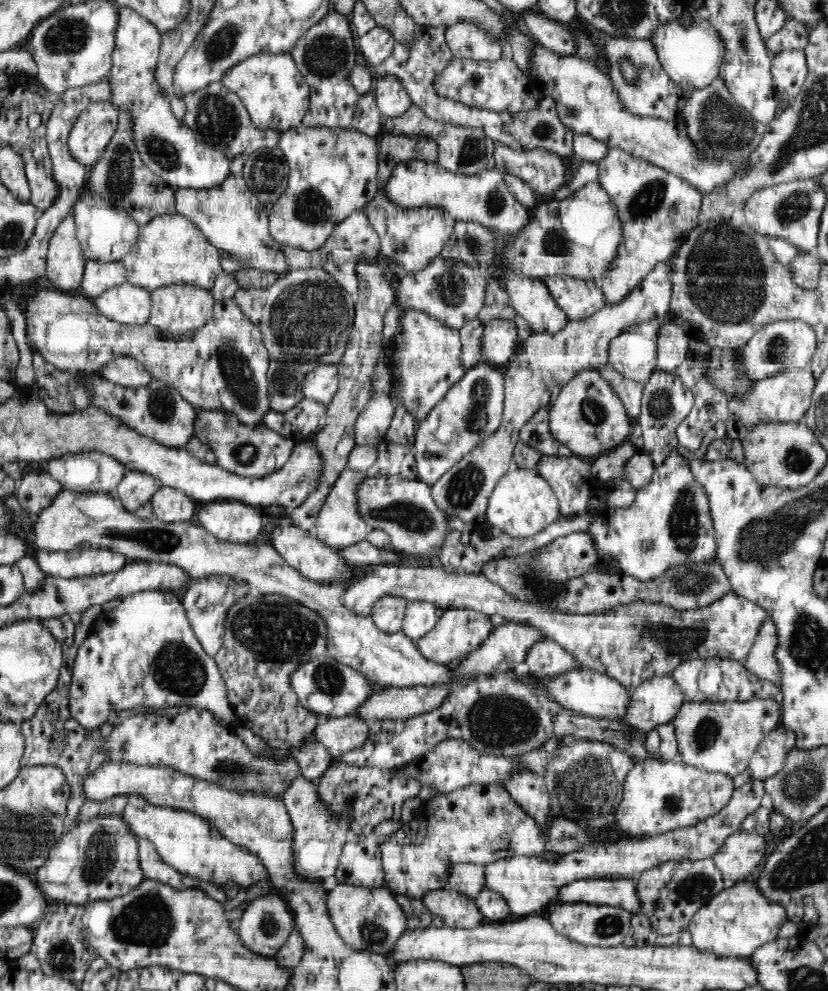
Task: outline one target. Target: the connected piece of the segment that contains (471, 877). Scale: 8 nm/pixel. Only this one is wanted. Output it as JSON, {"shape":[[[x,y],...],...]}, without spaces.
{"shape":[[[478,863],[454,864],[448,873],[446,889],[474,900],[486,888],[485,866]]]}

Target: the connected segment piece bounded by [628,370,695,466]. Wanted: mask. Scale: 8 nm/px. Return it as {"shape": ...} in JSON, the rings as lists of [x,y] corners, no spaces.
{"shape":[[[655,370],[644,386],[645,390],[641,414],[638,416],[637,427],[634,428],[634,432],[632,432],[632,436],[630,436],[628,440],[636,445],[638,453],[642,452],[651,455],[652,463],[657,466],[661,465],[664,460],[667,459],[668,453],[676,452],[676,450],[680,450],[680,452],[682,452],[682,450],[686,450],[686,448],[682,448],[679,444],[676,430],[678,429],[679,424],[686,419],[686,416],[691,414],[695,404],[695,399],[693,393],[684,386],[681,379],[675,375],[674,372],[670,373]]]}

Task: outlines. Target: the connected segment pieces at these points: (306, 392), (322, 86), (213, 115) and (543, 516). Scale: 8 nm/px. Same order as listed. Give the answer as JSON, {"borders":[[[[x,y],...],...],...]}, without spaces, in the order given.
{"borders":[[[[320,364],[306,376],[301,377],[303,397],[328,405],[334,399],[339,386],[338,366]]],[[[332,10],[320,23],[312,26],[292,48],[290,53],[294,62],[310,85],[311,103],[301,120],[306,127],[344,128],[360,131],[371,137],[379,134],[383,118],[377,102],[368,94],[361,98],[362,94],[354,88],[351,81],[351,72],[358,65],[354,41],[349,17]]],[[[222,81],[211,82],[182,98],[186,105],[182,121],[195,133],[195,139],[214,150],[224,152],[230,162],[236,154],[249,155],[264,147],[274,148],[279,143],[281,133],[270,128],[256,128],[240,97],[230,92]]],[[[512,466],[490,495],[487,507],[487,523],[512,538],[528,538],[542,532],[561,518],[556,493],[537,469]]]]}

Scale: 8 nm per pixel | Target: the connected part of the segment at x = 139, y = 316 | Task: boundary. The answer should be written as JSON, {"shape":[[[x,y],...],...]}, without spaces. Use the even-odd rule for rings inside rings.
{"shape":[[[128,281],[106,289],[92,301],[104,316],[126,325],[148,323],[151,313],[151,292]]]}

